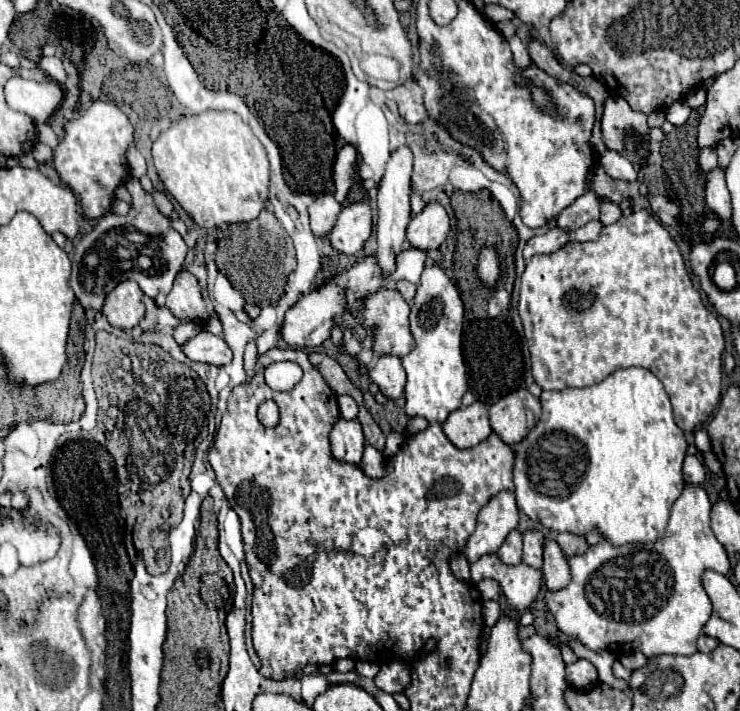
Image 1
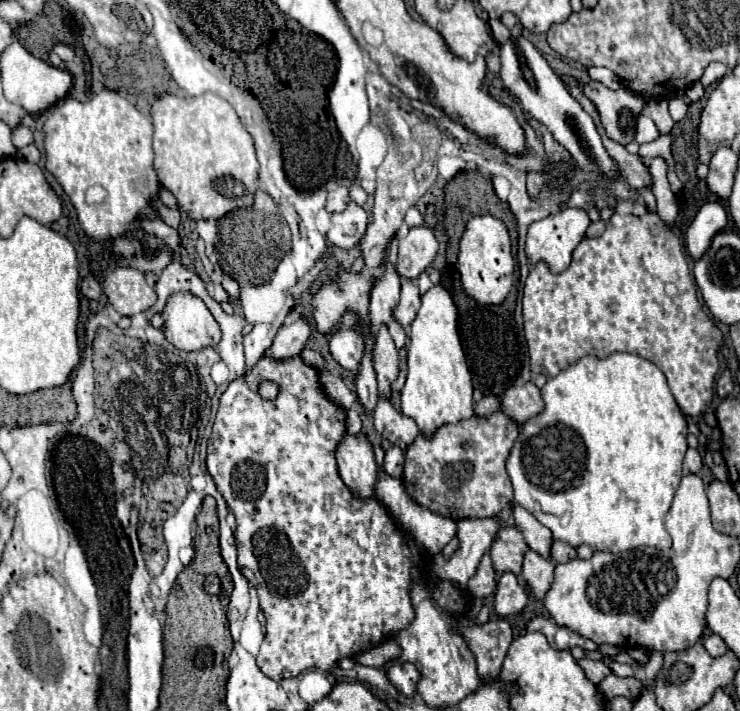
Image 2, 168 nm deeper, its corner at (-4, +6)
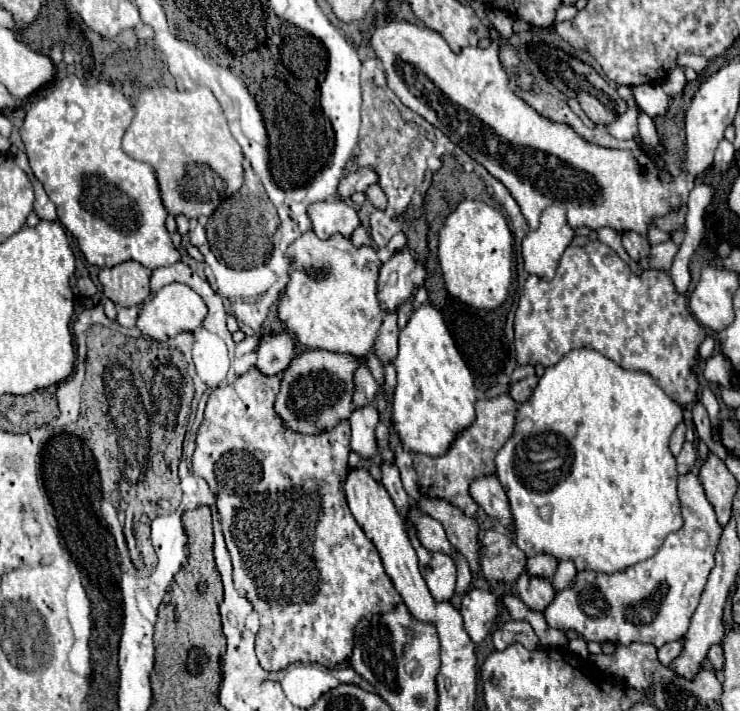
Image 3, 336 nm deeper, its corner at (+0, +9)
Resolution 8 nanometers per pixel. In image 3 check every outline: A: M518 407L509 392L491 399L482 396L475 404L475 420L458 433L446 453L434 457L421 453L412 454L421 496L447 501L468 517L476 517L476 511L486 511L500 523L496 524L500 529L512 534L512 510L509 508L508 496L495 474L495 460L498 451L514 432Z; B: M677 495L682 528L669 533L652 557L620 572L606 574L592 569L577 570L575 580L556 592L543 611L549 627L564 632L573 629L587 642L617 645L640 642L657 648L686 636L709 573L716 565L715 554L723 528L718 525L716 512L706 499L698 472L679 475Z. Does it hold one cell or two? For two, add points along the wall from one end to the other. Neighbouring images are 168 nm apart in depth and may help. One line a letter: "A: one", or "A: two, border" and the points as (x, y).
A: two, border (494, 474), (477, 477), (468, 489), (480, 510)
B: one

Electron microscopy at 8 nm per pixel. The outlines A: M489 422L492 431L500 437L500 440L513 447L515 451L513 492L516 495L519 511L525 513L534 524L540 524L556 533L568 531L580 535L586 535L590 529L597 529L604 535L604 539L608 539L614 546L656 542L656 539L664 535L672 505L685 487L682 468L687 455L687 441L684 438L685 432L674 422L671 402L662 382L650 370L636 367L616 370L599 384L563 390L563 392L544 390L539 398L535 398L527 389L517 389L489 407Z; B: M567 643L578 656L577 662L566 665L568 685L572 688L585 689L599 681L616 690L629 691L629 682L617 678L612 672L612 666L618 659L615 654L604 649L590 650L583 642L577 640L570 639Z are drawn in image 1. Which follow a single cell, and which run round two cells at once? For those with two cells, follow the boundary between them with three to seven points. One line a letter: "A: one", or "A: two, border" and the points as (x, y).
A: two, border (539, 398), (541, 409), (537, 422), (513, 447)
B: two, border (578, 659), (587, 659), (595, 667), (598, 680)

